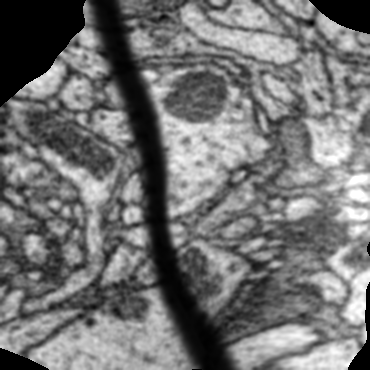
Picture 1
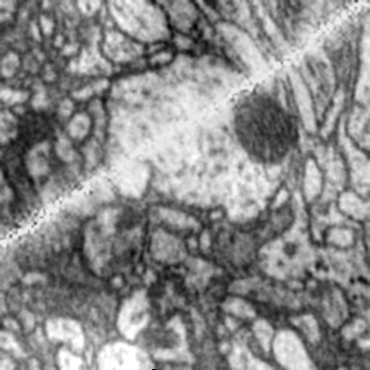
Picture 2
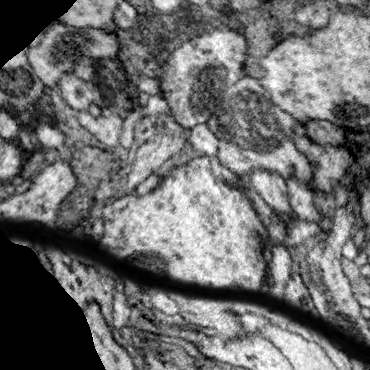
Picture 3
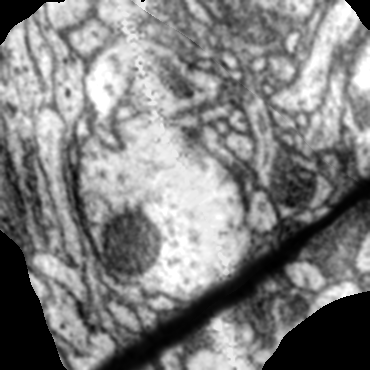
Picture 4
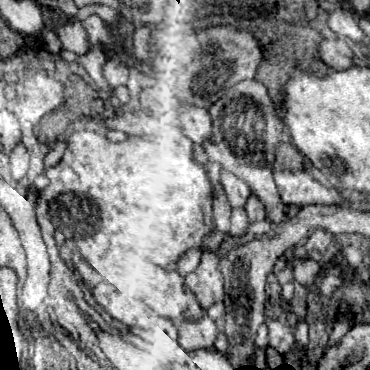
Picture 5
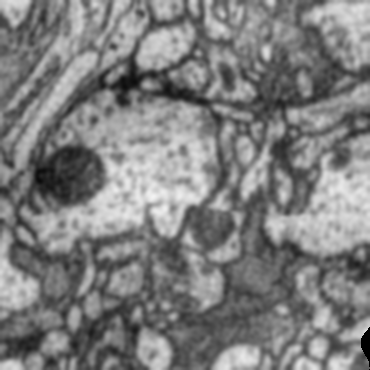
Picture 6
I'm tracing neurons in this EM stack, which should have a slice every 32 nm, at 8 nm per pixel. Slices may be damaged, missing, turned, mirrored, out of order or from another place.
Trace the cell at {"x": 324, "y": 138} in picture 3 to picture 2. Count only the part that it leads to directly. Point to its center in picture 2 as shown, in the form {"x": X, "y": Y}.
{"x": 38, "y": 160}

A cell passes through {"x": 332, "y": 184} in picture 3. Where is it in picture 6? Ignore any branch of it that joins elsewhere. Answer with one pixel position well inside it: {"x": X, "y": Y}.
{"x": 303, "y": 154}

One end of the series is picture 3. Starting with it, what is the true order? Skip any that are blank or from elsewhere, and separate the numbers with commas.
3, 1, 5, 4, 6, 2

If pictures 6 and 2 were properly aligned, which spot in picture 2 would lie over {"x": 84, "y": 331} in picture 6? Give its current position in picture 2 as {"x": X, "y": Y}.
{"x": 205, "y": 296}

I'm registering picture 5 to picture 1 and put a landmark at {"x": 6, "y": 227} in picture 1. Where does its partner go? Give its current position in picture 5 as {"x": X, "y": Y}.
{"x": 328, "y": 320}

